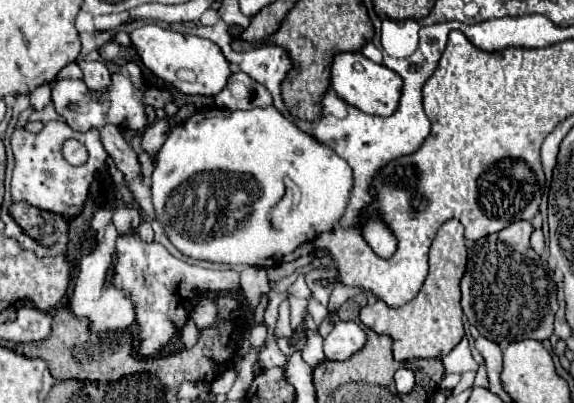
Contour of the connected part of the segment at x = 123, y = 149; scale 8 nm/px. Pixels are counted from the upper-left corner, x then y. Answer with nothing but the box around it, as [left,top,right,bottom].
[101,123,155,219]

